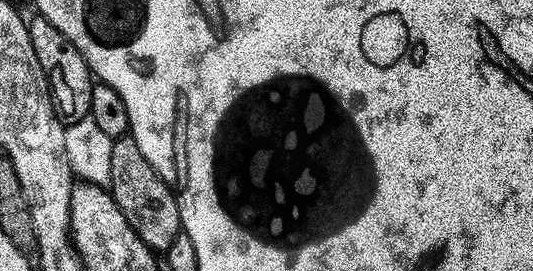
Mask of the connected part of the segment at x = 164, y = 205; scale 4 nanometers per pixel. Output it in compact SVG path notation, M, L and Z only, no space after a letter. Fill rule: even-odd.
M129 134L113 140L113 154L109 158L109 191L120 207L129 226L136 231L145 246L156 254L166 253L167 247L177 238L183 223L176 193L149 166L149 158L141 154L141 146Z

